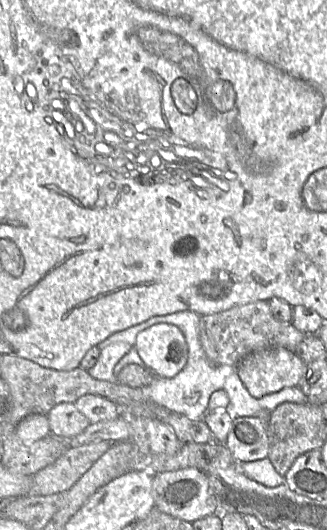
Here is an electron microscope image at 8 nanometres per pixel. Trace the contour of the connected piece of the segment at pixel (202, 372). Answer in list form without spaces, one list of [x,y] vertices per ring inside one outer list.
[[[180,311],[167,315],[155,316],[140,324],[110,335],[100,342],[97,347],[102,350],[109,344],[115,342],[127,342],[133,346],[137,334],[155,324],[170,323],[177,326],[184,334],[188,344],[188,360],[185,367],[172,378],[154,376],[154,380],[149,385],[140,389],[141,392],[149,398],[149,401],[154,401],[170,411],[182,414],[191,420],[202,419],[208,411],[208,402],[211,394],[216,390],[222,389],[228,393],[229,404],[225,409],[233,420],[239,417],[248,416],[262,416],[267,420],[271,412],[284,402],[308,403],[310,401],[309,396],[306,395],[299,386],[284,388],[278,392],[266,394],[261,398],[250,395],[241,381],[235,366],[216,365],[207,358],[199,338],[199,323],[201,317],[201,315],[193,311]]]

